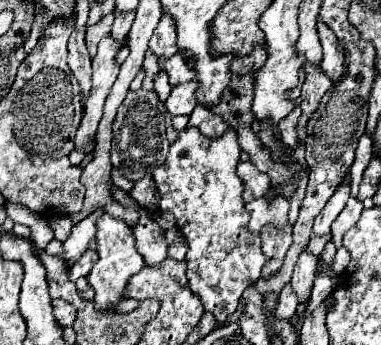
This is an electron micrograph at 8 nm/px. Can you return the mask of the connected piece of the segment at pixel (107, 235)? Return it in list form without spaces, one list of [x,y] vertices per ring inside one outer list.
[[[103,214],[97,222],[97,254],[99,254],[99,260],[95,262],[95,266],[91,268],[87,280],[89,280],[89,286],[93,286],[95,290],[95,308],[99,312],[115,312],[115,306],[123,300],[123,292],[131,280],[133,274],[137,274],[141,268],[145,268],[145,262],[143,262],[143,256],[137,252],[135,248],[135,236],[133,236],[133,228],[123,222],[123,220],[117,220],[109,214]]]

